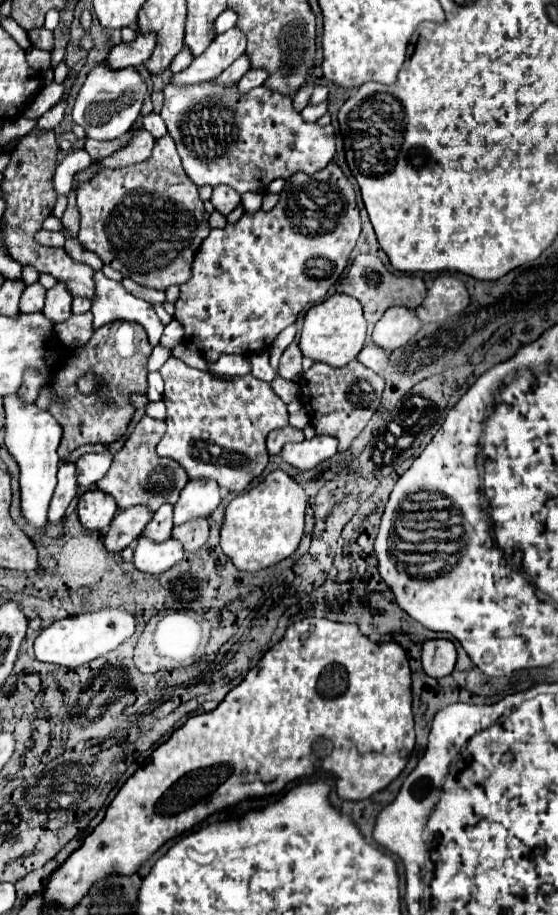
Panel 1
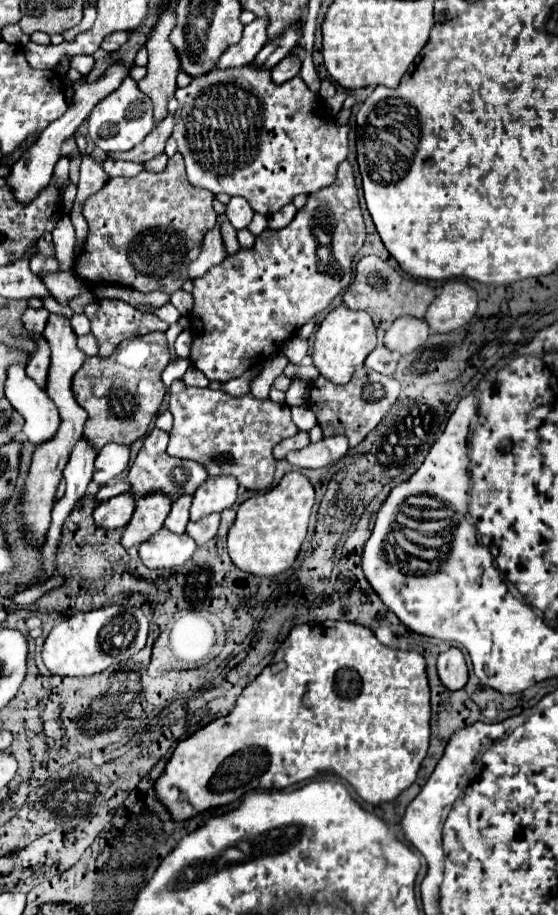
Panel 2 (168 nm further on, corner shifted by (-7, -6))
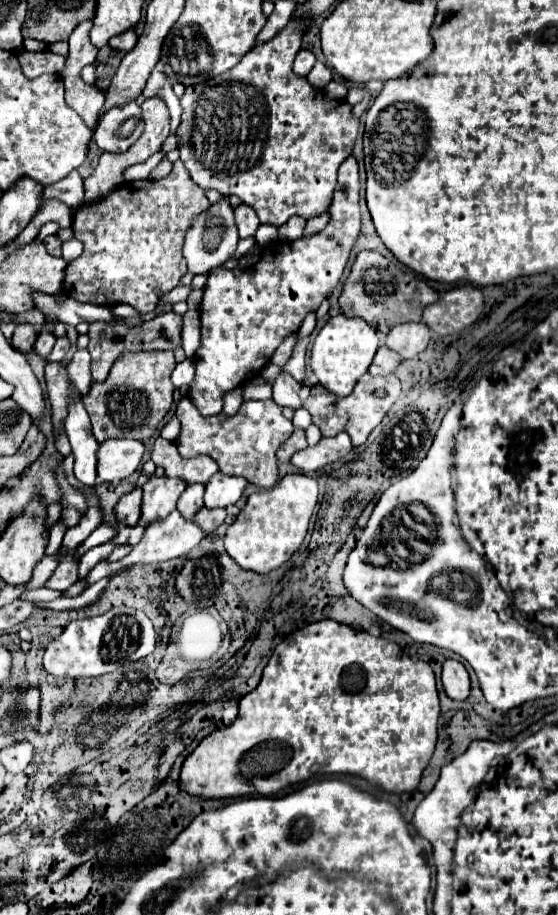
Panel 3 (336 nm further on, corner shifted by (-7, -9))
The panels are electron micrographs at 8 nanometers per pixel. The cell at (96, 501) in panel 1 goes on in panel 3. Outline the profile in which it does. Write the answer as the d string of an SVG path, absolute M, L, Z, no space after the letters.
M134 488L130 494L122 496L116 506L118 522L126 526L136 526L140 520L140 506L142 506L142 490Z

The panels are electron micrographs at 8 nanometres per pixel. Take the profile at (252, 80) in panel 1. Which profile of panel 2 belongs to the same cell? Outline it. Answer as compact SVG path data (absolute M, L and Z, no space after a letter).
M296 55L286 57L286 59L282 59L276 67L270 69L270 77L272 77L272 81L274 81L276 85L280 85L280 83L292 79L294 75L298 75L300 65L302 65L302 61L300 61Z

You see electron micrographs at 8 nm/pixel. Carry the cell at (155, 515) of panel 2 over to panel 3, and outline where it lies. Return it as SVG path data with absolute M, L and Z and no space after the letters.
M154 476L144 486L142 498L142 520L148 524L152 520L160 520L176 508L180 494L186 490L186 482L182 478Z

